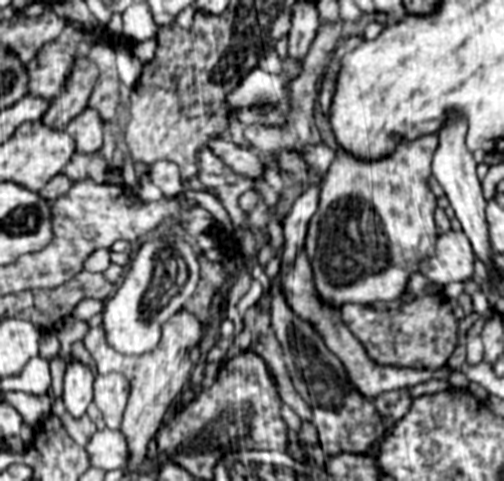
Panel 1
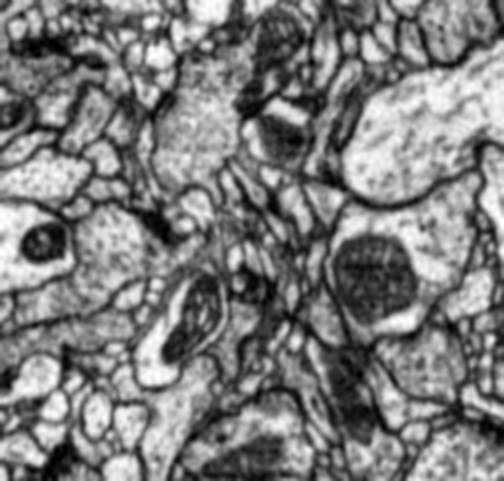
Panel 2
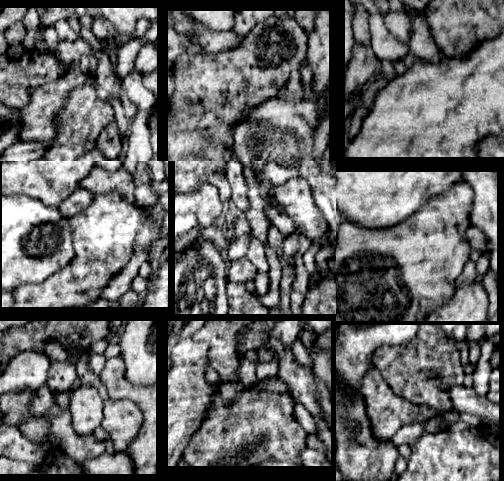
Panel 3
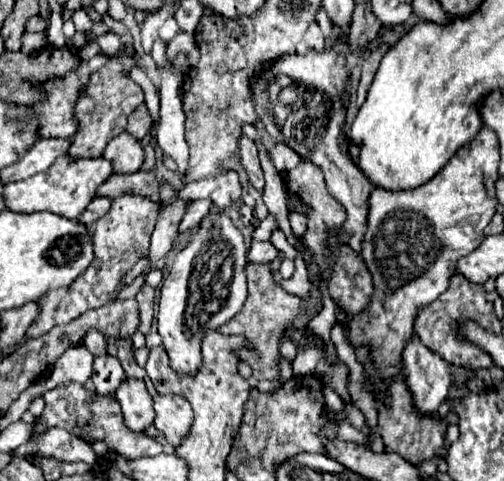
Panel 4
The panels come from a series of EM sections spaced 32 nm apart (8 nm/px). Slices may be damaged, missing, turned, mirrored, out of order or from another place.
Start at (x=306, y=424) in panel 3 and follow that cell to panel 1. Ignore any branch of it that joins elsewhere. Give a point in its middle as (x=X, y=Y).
(x=294, y=421)

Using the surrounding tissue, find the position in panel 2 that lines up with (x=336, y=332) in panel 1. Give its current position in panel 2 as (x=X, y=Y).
(x=370, y=363)

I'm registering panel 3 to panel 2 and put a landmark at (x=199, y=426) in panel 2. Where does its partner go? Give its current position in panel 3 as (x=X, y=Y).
(x=203, y=421)

